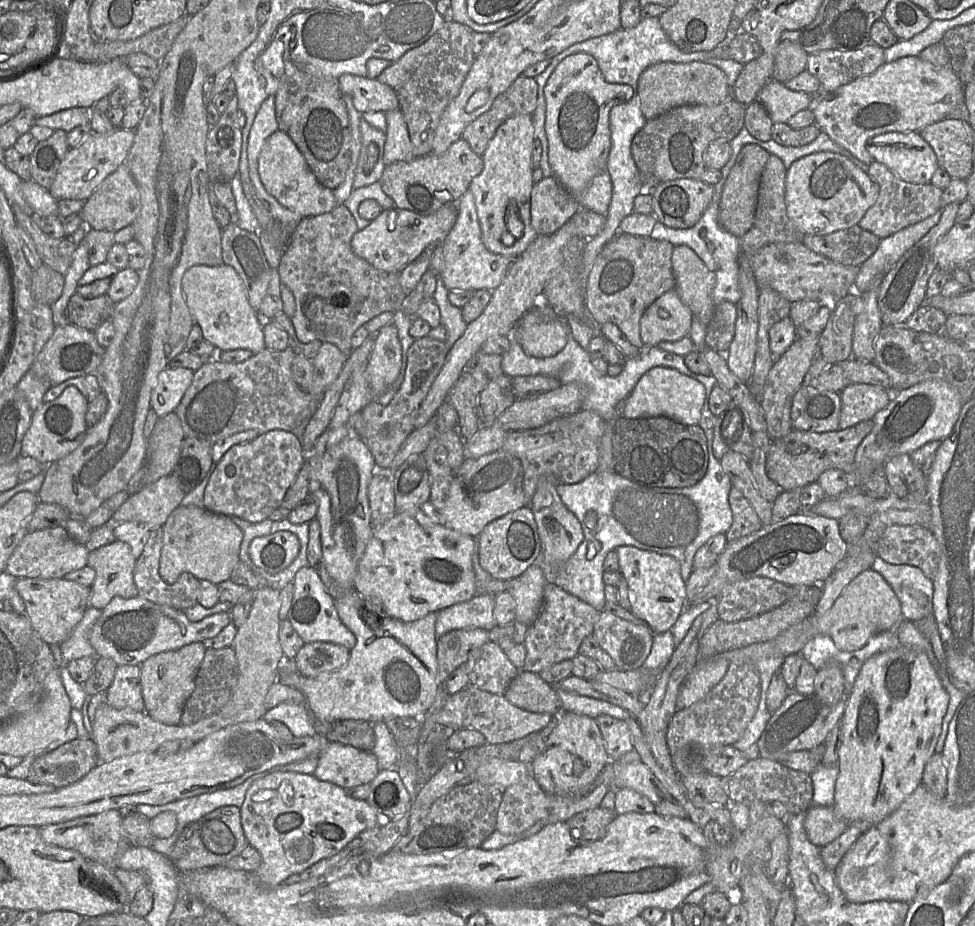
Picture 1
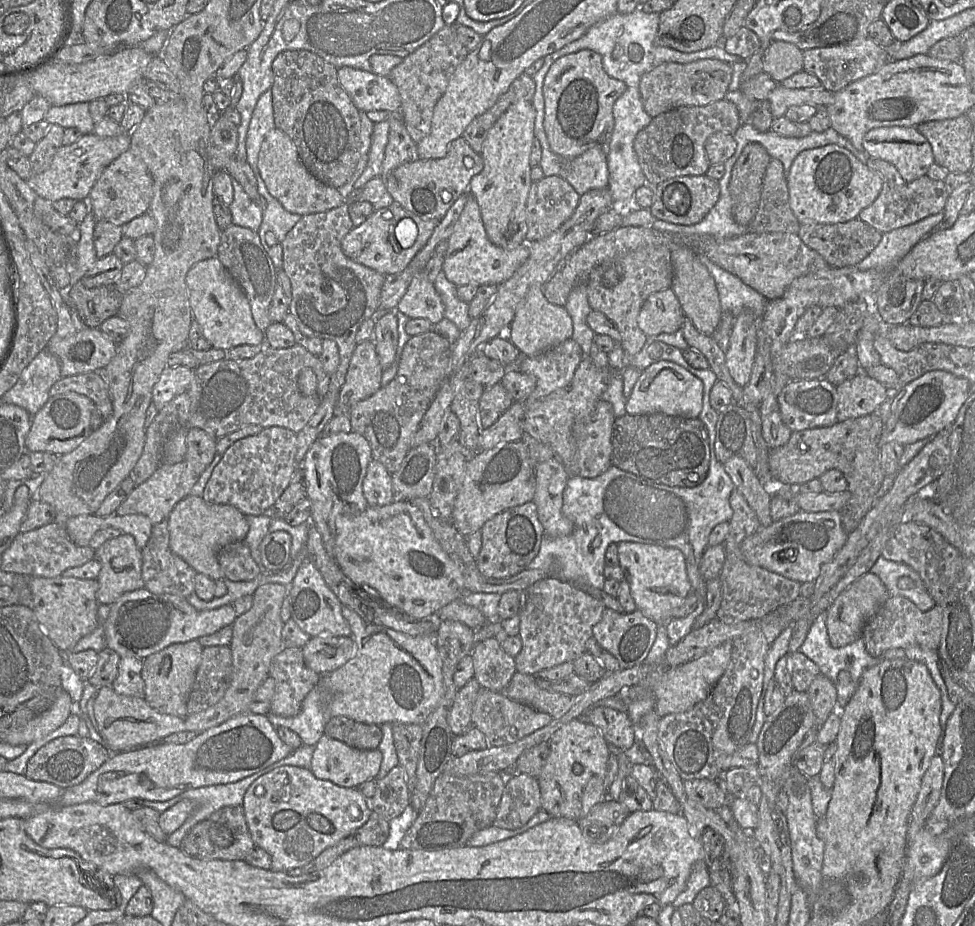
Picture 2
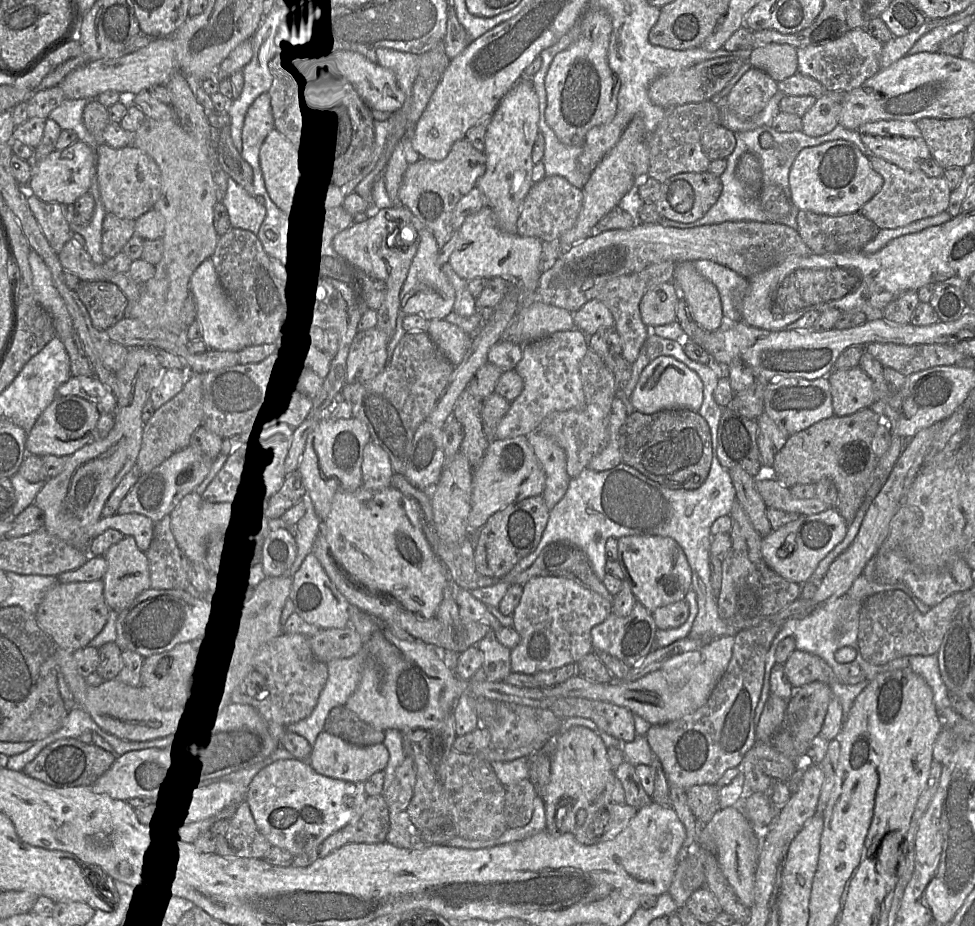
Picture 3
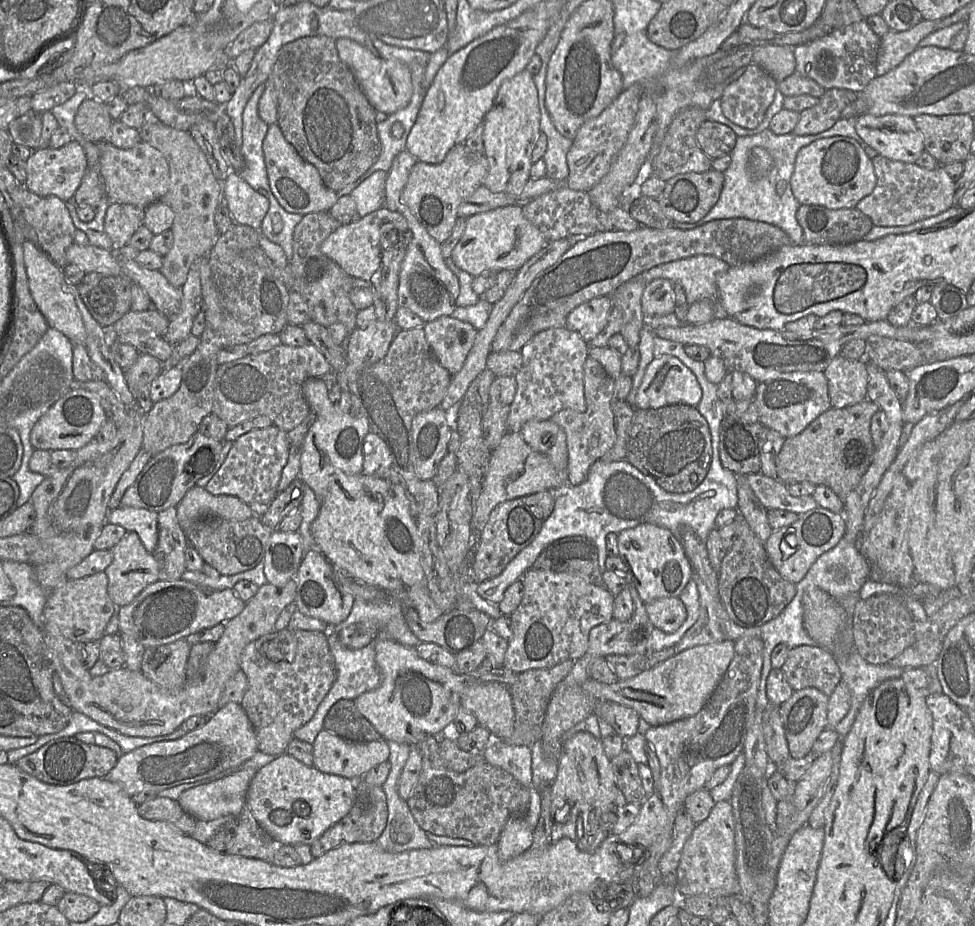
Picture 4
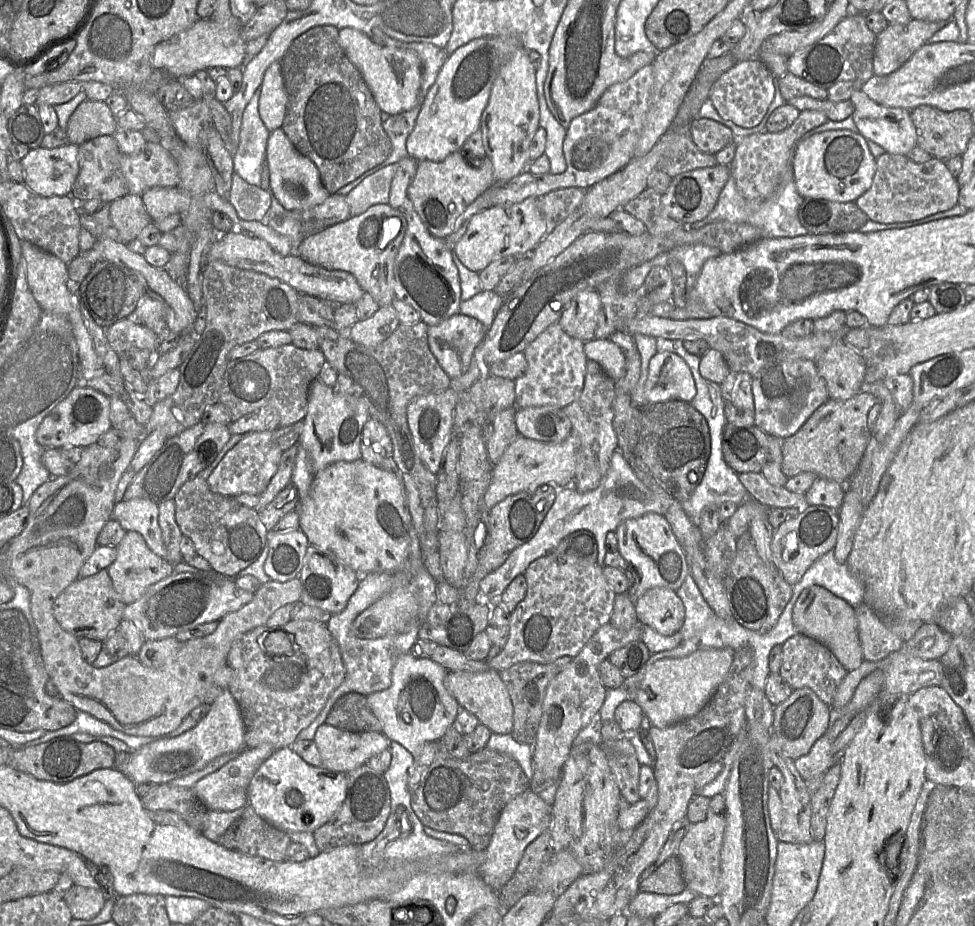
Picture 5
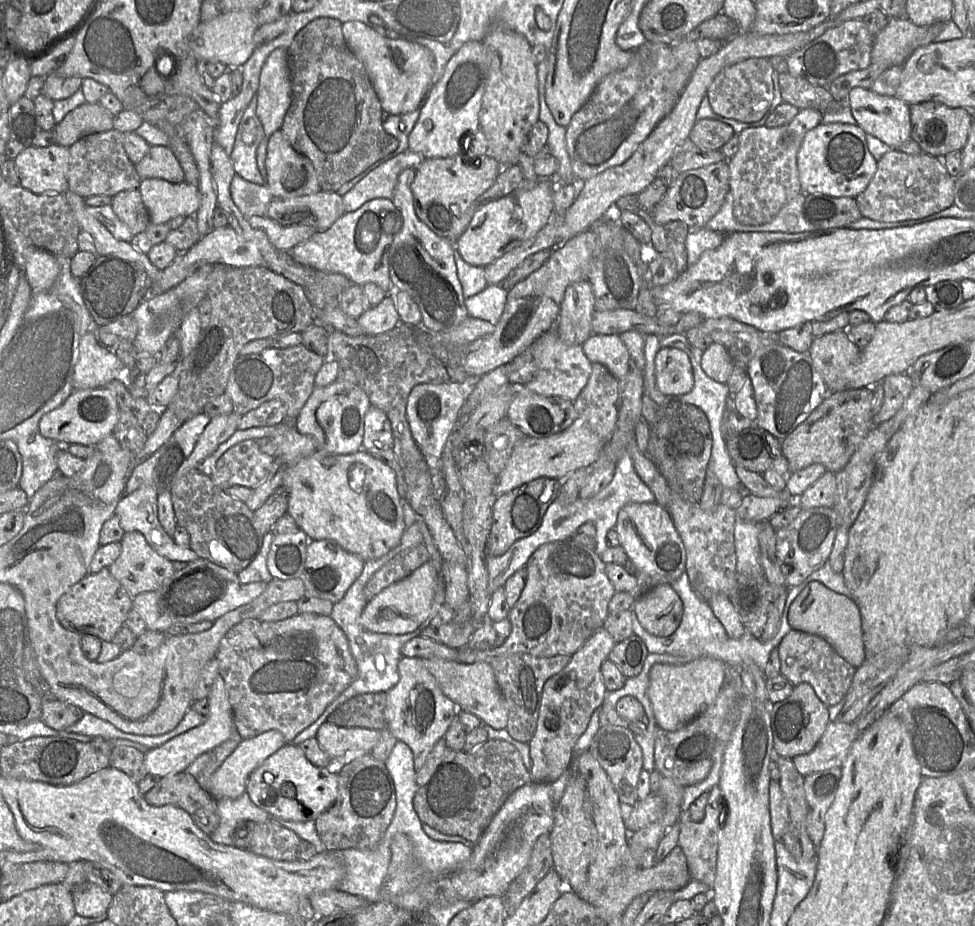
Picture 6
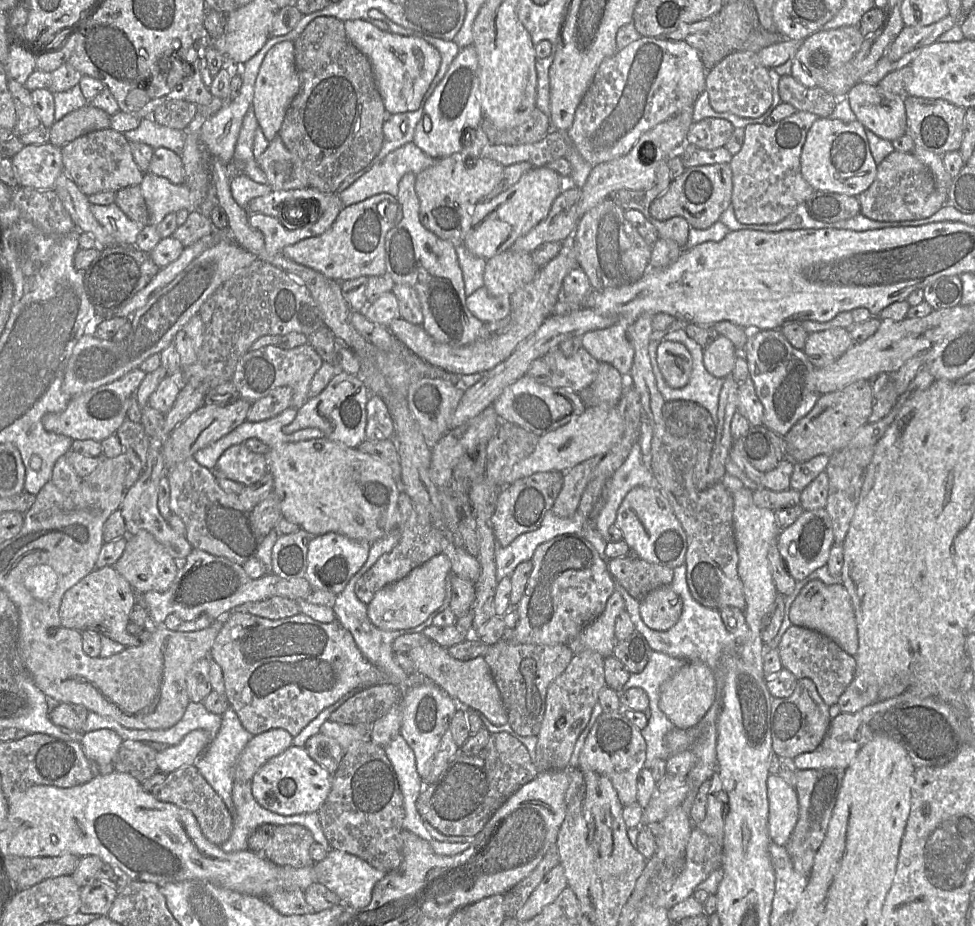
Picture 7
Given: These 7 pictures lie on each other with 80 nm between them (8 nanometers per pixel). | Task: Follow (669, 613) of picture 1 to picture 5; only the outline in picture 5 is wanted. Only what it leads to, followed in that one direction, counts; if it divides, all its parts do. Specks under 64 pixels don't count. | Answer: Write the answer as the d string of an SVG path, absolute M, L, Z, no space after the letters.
M651 512L625 520L617 527L616 534L618 552L627 561L626 572L633 579L626 594L634 604L651 588L665 587L677 591L690 573L684 551L665 516Z

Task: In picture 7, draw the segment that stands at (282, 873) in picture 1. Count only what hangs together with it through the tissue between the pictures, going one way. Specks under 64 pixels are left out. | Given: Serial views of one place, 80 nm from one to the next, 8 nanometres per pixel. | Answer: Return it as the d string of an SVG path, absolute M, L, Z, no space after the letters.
M291 745L281 754L265 762L251 780L254 799L264 808L290 816L318 812L332 786L333 774L314 761L304 749Z

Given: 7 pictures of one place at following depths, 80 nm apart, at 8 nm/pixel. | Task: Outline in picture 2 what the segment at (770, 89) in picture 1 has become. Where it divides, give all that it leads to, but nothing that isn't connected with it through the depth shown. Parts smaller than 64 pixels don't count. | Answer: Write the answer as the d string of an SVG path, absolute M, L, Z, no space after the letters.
M778 83L769 93L766 102L774 118L785 116L786 111L794 105L811 104L826 107L834 100L834 92L821 89L790 89Z

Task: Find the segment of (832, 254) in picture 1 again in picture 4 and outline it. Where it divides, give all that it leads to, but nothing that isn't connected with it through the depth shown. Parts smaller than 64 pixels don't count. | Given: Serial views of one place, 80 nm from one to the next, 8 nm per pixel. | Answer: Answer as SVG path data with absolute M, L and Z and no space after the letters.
M820 205L799 206L796 219L803 230L804 243L845 245L862 240L874 226L856 207L829 209Z

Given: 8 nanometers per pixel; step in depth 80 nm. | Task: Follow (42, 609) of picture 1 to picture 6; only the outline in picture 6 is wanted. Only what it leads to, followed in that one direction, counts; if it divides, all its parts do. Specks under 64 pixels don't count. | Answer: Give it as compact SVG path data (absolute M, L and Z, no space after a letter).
M108 568L97 573L87 574L65 592L56 604L56 617L67 630L80 636L88 634L102 641L112 642L118 630L132 609L133 597L111 575Z

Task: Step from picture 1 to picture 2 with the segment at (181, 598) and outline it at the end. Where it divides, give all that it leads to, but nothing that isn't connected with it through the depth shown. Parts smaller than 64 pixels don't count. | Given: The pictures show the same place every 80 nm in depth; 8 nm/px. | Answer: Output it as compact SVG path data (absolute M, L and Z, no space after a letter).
M168 520L156 524L147 545L142 549L142 579L144 588L153 594L173 594L188 598L195 592L196 571L182 558L175 555L169 546Z

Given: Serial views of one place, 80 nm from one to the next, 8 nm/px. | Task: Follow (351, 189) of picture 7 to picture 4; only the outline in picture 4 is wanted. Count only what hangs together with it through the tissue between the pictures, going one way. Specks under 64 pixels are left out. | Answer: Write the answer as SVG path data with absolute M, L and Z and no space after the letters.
M377 170L350 193L356 203L358 215L363 217L385 205L387 175L388 172Z

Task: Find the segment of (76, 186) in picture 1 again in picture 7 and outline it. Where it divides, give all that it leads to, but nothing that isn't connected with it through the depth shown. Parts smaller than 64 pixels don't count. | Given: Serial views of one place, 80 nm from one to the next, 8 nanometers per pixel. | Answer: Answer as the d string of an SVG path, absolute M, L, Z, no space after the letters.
M51 142L42 145L25 145L11 158L19 186L37 190L54 189L58 176L64 171L61 148Z

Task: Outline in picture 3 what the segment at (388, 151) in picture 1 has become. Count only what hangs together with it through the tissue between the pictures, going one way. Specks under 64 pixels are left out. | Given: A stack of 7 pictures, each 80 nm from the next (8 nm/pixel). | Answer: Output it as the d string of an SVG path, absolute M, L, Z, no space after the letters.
M411 136L401 138L392 151L382 177L393 206L402 206L399 202L398 190L403 175L408 166L417 162L420 158L420 155L412 147Z

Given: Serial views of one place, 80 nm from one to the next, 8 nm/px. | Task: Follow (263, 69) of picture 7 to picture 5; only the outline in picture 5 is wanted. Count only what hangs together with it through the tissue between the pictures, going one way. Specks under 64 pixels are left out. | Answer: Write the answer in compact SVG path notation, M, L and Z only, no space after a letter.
M280 61L273 62L266 70L260 88L259 115L272 132L282 127L287 108L287 93Z

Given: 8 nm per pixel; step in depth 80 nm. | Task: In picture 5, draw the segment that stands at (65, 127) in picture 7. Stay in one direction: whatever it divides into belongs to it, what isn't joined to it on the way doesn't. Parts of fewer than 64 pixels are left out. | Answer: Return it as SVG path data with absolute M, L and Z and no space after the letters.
M86 99L69 118L66 134L68 143L81 145L93 138L114 135L117 117L104 101Z

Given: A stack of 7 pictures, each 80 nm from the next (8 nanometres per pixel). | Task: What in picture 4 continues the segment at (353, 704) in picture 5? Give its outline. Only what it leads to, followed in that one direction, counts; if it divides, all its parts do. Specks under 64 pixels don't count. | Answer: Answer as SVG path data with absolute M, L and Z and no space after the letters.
M341 699L329 709L324 718L323 729L351 742L383 739L351 699Z

